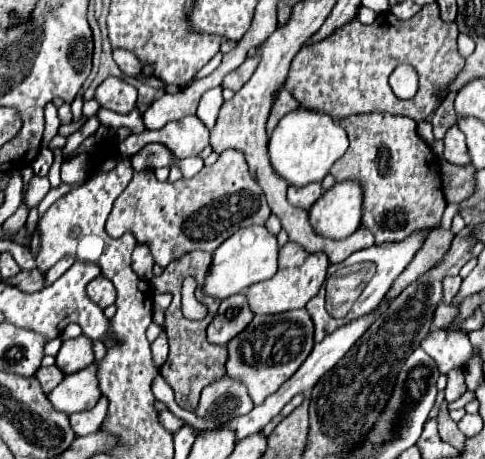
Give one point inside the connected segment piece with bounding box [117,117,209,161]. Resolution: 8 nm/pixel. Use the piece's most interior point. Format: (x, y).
(187, 137)

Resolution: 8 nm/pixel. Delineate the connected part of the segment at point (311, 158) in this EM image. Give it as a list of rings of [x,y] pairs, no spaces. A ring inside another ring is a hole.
[[[299,107],[295,111],[287,113],[279,121],[275,131],[271,133],[269,157],[271,157],[273,169],[289,185],[301,187],[301,185],[307,185],[313,181],[321,181],[329,173],[331,165],[339,157],[343,157],[347,147],[349,147],[347,133],[335,119],[331,119],[329,115],[325,115],[321,111],[311,111],[311,109]]]

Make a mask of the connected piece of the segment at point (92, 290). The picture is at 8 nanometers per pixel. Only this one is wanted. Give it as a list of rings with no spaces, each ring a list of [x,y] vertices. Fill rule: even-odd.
[[[99,275],[95,281],[91,281],[89,285],[87,285],[87,295],[89,295],[89,299],[91,301],[95,301],[99,307],[107,307],[107,305],[113,305],[115,303],[115,287],[113,287],[113,283],[107,279],[107,277],[103,277],[103,275]]]

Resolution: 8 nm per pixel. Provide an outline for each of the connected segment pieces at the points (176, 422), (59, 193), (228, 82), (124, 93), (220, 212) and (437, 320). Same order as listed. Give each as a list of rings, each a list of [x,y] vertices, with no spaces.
[[[167,409],[167,411],[163,411],[159,417],[161,417],[163,427],[165,427],[165,429],[169,429],[171,433],[177,433],[177,431],[185,425],[185,421],[183,421],[183,419],[179,419],[179,417],[175,417],[169,409]]]
[[[61,183],[58,188],[50,189],[50,191],[38,205],[39,216],[43,215],[55,201],[66,195],[72,189],[79,187],[79,185],[83,185],[83,183],[77,183],[77,185],[67,185]]]
[[[259,55],[247,58],[237,71],[226,75],[221,83],[221,87],[232,89],[233,92],[239,91],[255,71],[255,67],[259,64],[260,58]]]
[[[109,77],[99,85],[95,99],[105,109],[111,109],[115,113],[129,113],[131,109],[135,109],[137,89],[117,77]]]
[[[239,151],[223,153],[211,167],[203,167],[191,179],[175,183],[157,181],[153,173],[135,171],[131,185],[115,199],[107,219],[109,237],[133,233],[137,243],[147,245],[157,265],[167,267],[171,261],[189,251],[213,253],[227,237],[247,225],[265,225],[271,209],[263,189],[251,177],[247,163]]]
[[[441,302],[433,316],[433,328],[439,329],[448,326],[457,316],[458,309],[449,304]]]

